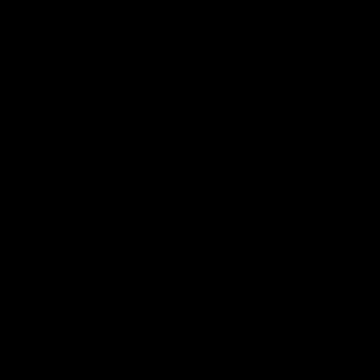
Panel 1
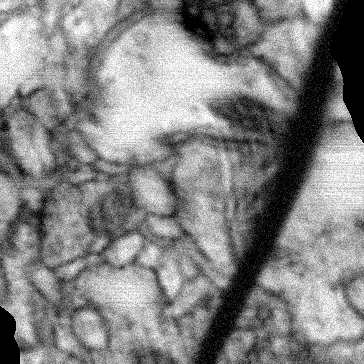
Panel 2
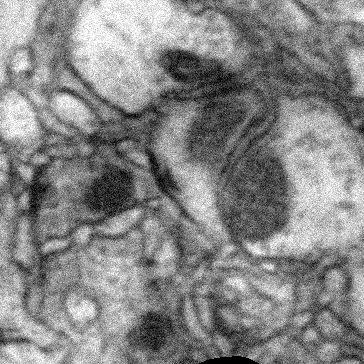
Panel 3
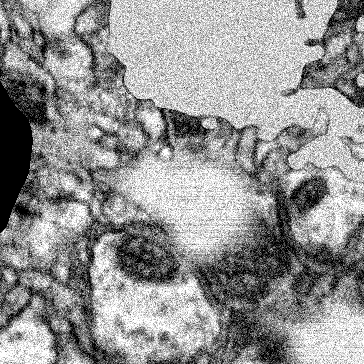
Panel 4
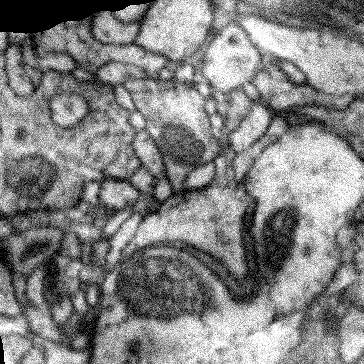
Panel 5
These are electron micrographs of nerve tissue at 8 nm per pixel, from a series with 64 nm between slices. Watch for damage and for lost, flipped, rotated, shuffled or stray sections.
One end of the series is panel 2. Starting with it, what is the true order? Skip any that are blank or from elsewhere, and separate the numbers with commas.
2, 5, 3, 4

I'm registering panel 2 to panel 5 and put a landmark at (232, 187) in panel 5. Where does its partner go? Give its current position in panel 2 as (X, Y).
(177, 155)

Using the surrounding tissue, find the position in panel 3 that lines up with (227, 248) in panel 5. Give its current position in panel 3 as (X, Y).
(218, 122)

